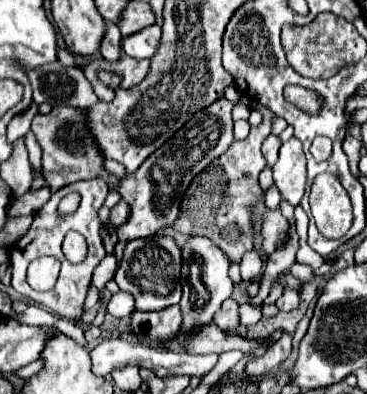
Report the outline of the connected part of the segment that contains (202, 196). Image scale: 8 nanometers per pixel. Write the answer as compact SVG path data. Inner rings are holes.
M258 105L257 109L263 114L263 123L253 127L245 141L235 141L227 153L223 153L203 175L195 177L187 195L183 197L183 211L175 221L175 231L183 235L207 235L213 239L225 255L239 263L245 251L251 251L255 245L255 231L253 231L253 209L255 203L263 197L259 187L259 173L265 169L265 159L261 155L261 143L271 133L271 119L275 117L266 107Z

